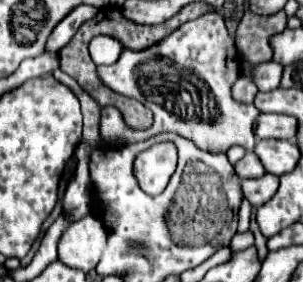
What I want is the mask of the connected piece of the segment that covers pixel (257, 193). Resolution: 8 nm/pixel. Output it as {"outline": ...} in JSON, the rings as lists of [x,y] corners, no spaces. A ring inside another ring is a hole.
{"outline":[[[265,174],[261,178],[243,180],[241,190],[243,190],[243,196],[251,202],[251,206],[257,208],[257,206],[265,204],[277,192],[277,186],[279,186],[279,176]]]}

